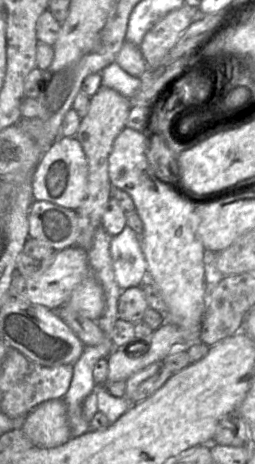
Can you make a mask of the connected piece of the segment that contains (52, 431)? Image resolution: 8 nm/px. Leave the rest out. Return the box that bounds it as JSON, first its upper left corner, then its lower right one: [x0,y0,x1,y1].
[21,399,71,448]

